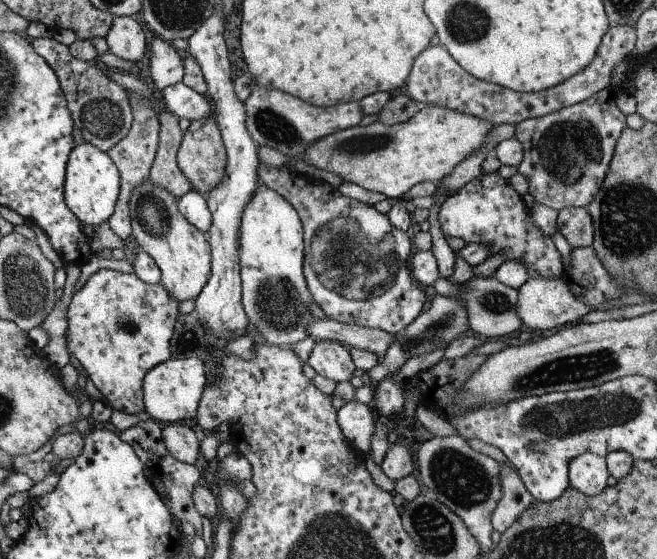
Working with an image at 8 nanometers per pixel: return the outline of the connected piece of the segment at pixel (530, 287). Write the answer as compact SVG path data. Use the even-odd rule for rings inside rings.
M563 276L554 278L528 278L517 290L516 314L519 321L530 328L533 333L542 333L544 330L558 328L578 323L580 319L591 312L585 302L581 302L567 286Z

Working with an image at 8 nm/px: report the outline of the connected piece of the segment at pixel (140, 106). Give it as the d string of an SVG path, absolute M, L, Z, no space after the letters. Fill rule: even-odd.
M131 89L123 90L125 90L130 107L132 108L132 121L127 134L106 151L107 156L113 161L115 168L118 170L120 180L114 211L107 224L109 229L113 231L113 234L122 241L132 234L128 200L134 187L148 178L148 172L158 145L158 130L160 127L158 115L153 111L155 109L154 102L150 105L147 99L139 97Z

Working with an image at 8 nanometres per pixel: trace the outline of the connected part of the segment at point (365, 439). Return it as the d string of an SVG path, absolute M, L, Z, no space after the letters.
M356 401L346 402L336 410L336 422L343 437L360 453L370 450L373 424L372 409Z

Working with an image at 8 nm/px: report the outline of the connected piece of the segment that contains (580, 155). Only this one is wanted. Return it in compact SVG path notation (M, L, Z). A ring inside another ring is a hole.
M607 86L583 102L540 117L525 119L516 124L513 138L521 143L523 149L523 158L516 169L517 173L526 178L528 193L535 203L560 211L565 207L586 207L591 202L603 182L614 153L616 140L621 131L627 128L625 115L617 109L613 99L615 91L616 88Z

